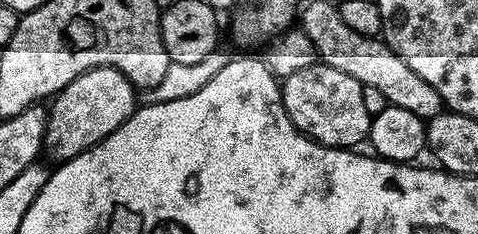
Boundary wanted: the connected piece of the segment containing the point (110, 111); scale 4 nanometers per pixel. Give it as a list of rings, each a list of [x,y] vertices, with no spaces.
[[[110,66],[83,72],[78,78],[71,80],[48,107],[44,153],[50,154],[57,164],[71,160],[111,136],[111,132],[122,126],[138,106],[138,91],[127,80],[127,76],[123,76],[123,72]]]

